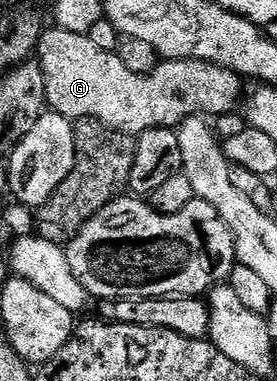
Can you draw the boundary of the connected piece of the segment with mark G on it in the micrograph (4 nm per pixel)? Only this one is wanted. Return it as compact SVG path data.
M57 26L47 27L43 31L36 59L44 72L46 102L53 111L66 116L71 122L98 120L112 130L126 132L135 138L153 128L177 129L178 125L190 116L203 118L223 116L225 112L235 111L244 96L243 77L231 69L226 69L224 65L209 64L199 60L162 60L151 72L136 74L128 70L124 62L120 62L117 52L100 50L100 46L90 41L89 35L64 30Z

